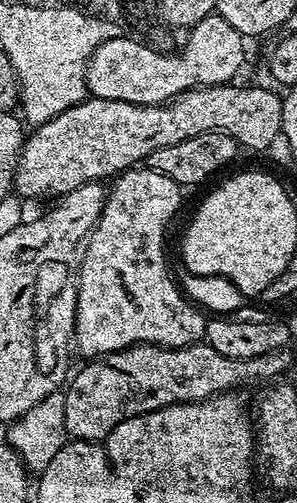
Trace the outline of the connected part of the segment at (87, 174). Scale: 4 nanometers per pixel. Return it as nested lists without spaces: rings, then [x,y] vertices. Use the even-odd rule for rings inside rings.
[[[237,84],[198,85],[164,105],[136,105],[90,96],[26,136],[18,155],[16,192],[25,199],[48,193],[64,195],[83,187],[83,183],[104,182],[105,177],[140,166],[159,147],[171,147],[204,133],[225,133],[242,150],[271,148],[281,137],[281,97],[257,85]]]

